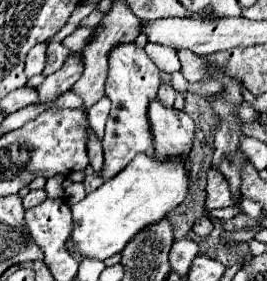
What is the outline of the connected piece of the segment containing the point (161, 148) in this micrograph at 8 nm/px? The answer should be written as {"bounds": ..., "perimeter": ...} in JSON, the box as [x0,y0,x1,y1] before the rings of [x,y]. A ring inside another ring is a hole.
{"bounds":[148,99,194,157],"perimeter":[[[158,99],[148,105],[148,123],[158,157],[186,157],[194,139],[194,121],[178,109],[164,107]]]}

